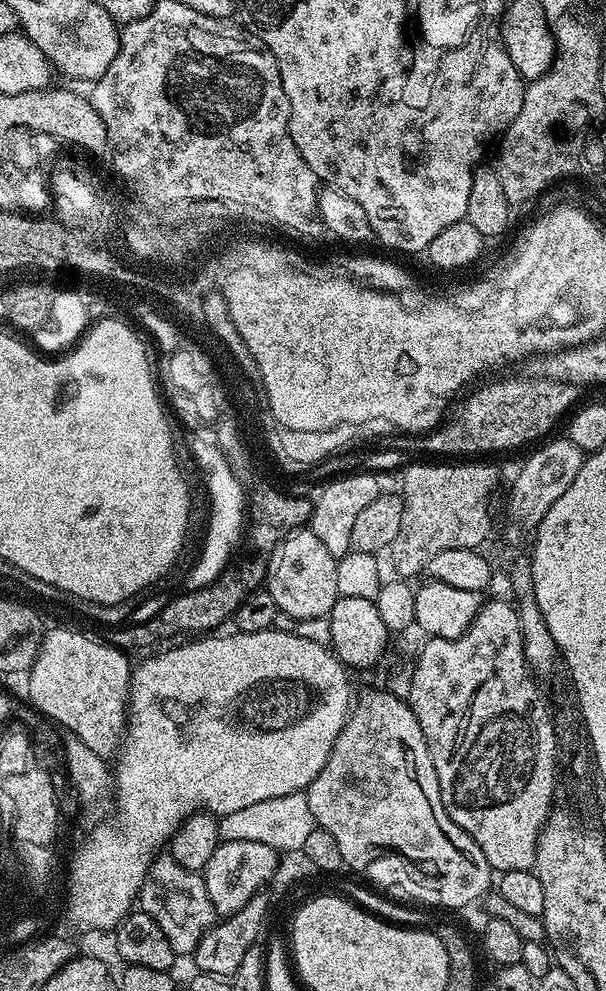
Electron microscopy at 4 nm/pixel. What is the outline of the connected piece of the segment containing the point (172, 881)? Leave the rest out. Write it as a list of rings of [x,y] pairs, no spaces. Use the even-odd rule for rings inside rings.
[[[160,854],[152,861],[151,870],[140,888],[138,906],[150,914],[166,934],[166,942],[172,944],[177,957],[191,957],[203,936],[217,921],[216,911],[206,891],[201,873],[186,870],[178,865],[170,854]]]

